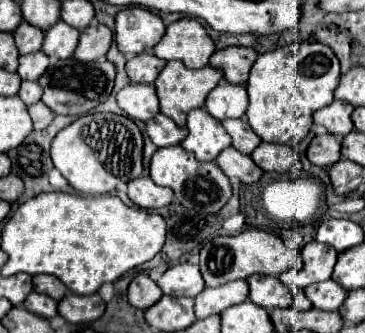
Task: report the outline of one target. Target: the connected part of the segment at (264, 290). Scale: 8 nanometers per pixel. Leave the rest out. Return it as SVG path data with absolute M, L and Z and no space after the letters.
M252 274L248 278L250 284L250 294L248 298L262 306L264 310L272 310L272 308L288 308L294 304L294 296L292 290L282 284L278 278L274 276L264 276L264 274Z

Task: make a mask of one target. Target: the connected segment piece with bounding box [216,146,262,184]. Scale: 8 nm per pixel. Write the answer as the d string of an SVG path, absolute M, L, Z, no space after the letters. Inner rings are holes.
M232 146L224 148L222 154L216 156L216 164L228 178L240 178L244 184L254 184L262 176L262 170L252 162L252 158L240 154L238 150L232 150Z

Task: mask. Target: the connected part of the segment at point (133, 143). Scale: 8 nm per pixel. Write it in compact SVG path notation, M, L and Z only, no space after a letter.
M94 112L94 114L80 116L70 126L62 128L52 140L50 154L52 154L54 166L62 172L62 176L68 180L68 184L74 190L78 190L80 194L88 194L88 196L100 196L100 194L108 194L116 190L120 184L126 184L142 174L142 146L144 146L142 134L130 118L108 114L108 112Z

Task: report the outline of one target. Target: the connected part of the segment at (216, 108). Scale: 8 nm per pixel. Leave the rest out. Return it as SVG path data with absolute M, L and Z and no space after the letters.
M224 80L206 96L204 108L216 118L242 118L248 106L246 86L242 84L226 84Z

